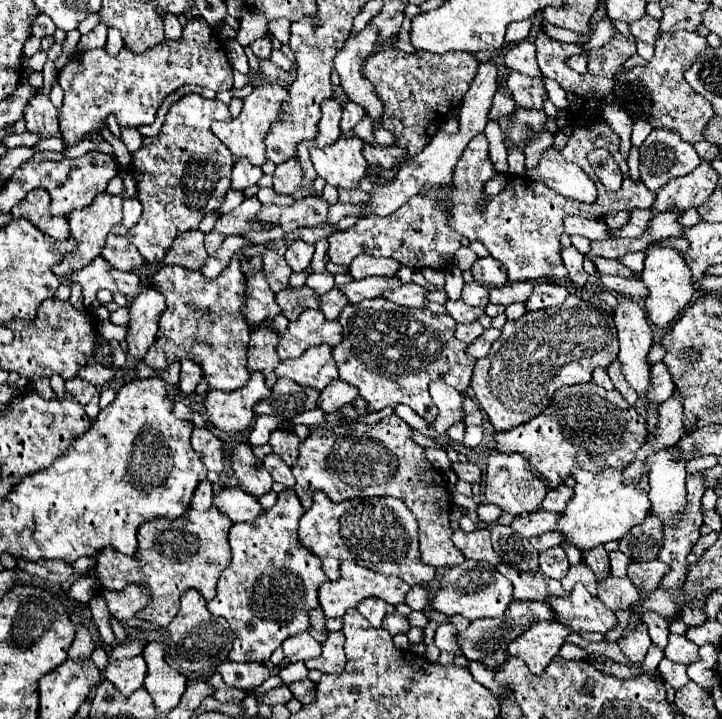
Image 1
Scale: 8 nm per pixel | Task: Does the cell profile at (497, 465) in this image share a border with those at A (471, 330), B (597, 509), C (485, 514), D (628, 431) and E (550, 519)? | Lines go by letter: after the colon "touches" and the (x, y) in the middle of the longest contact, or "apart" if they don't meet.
A: apart
B: apart
C: touches (493, 504)
D: touches (528, 465)
E: touches (528, 512)

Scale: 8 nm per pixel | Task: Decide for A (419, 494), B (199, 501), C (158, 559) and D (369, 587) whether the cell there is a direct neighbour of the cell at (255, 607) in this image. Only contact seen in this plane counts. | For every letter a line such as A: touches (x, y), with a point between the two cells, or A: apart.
A: touches (298, 499)
B: apart
C: touches (227, 565)
D: touches (318, 590)

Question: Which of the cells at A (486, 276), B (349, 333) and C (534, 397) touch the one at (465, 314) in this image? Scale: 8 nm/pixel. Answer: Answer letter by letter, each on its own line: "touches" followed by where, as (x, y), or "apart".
A: apart
B: touches (451, 317)
C: apart

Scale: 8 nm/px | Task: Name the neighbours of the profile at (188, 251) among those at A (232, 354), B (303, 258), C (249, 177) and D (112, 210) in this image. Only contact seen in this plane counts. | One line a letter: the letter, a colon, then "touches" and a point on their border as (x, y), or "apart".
A: touches (190, 269)
B: apart
C: apart
D: apart

